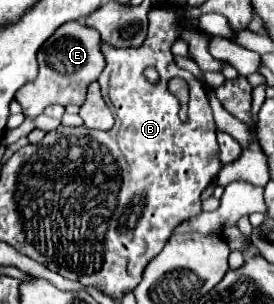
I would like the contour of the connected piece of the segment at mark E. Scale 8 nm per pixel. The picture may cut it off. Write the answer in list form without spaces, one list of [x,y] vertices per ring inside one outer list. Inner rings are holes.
[[[64,23],[52,37],[44,41],[38,53],[38,77],[16,91],[16,101],[28,119],[36,119],[48,105],[82,105],[88,85],[96,81],[104,69],[104,55],[100,49],[100,35],[84,23]]]

